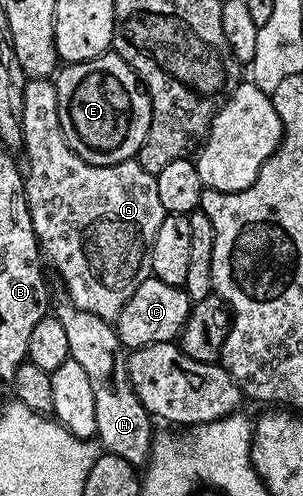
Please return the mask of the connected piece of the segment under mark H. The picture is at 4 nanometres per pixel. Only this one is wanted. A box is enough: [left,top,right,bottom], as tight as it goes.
[52,299,152,466]

